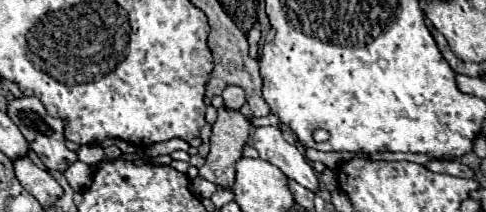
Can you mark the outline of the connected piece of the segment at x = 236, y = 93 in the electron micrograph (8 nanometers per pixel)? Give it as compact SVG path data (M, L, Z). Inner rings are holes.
M227 86L221 96L223 96L227 108L239 110L239 108L245 104L245 90L239 88L239 86Z

